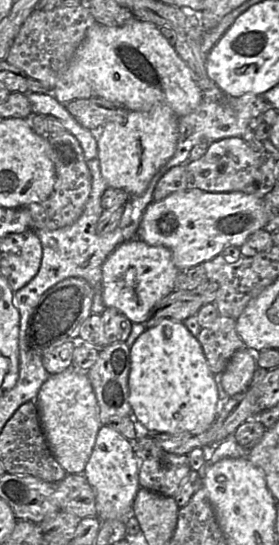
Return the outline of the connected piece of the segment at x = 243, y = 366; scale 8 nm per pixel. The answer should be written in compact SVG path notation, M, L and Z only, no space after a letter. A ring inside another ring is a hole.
M244 347L231 357L222 372L221 383L225 392L230 396L246 392L257 369L254 354Z

